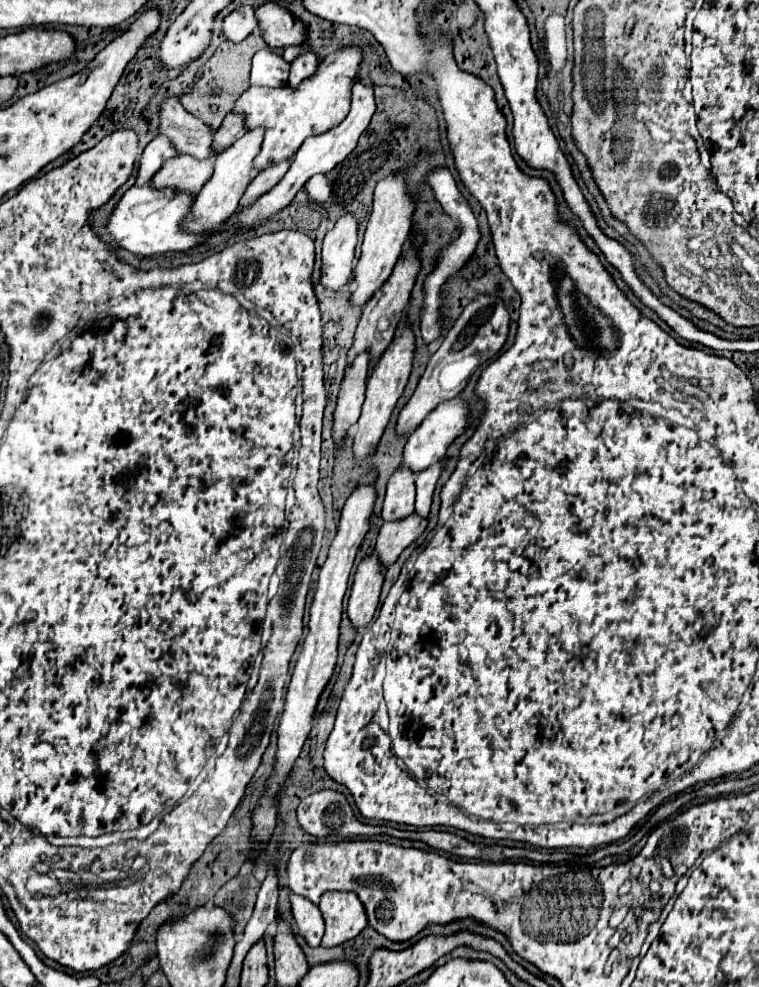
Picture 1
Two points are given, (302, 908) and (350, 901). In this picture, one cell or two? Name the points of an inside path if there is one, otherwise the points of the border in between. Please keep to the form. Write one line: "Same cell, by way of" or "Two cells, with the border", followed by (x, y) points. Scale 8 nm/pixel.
Two cells, with the border (319, 906), (320, 913), (322, 913), (322, 917), (325, 921), (325, 933), (320, 947)

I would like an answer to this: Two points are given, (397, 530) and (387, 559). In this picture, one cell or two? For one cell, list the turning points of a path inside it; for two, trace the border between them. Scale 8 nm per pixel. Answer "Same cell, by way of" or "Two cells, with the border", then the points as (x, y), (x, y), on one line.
Same cell, by way of (385, 541)

